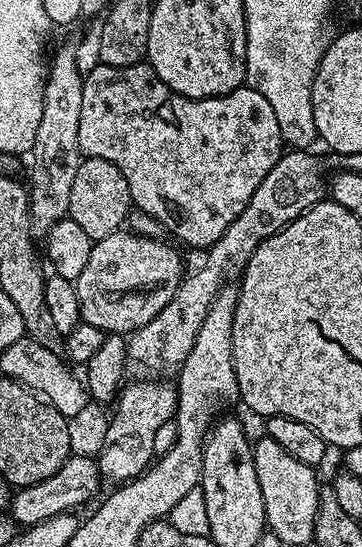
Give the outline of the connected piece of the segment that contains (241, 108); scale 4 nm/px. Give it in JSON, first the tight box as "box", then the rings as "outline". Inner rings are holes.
{"box":[78,62,284,249],"outline":[[[145,62],[137,63],[131,67],[113,67],[107,63],[98,63],[94,68],[85,72],[82,88],[84,89],[84,105],[80,105],[80,137],[78,138],[78,147],[82,150],[83,156],[92,159],[103,159],[112,161],[120,173],[128,181],[131,200],[150,199],[148,210],[156,221],[160,221],[167,232],[170,231],[179,239],[179,244],[187,243],[190,247],[202,247],[208,249],[220,237],[224,237],[224,229],[244,213],[244,205],[252,201],[252,193],[256,193],[256,188],[260,186],[260,181],[268,177],[272,170],[272,165],[284,154],[284,144],[282,134],[280,133],[280,124],[276,121],[276,109],[268,105],[268,100],[260,97],[252,88],[245,85],[238,87],[232,93],[221,95],[215,99],[189,99],[183,95],[178,95]]]}

